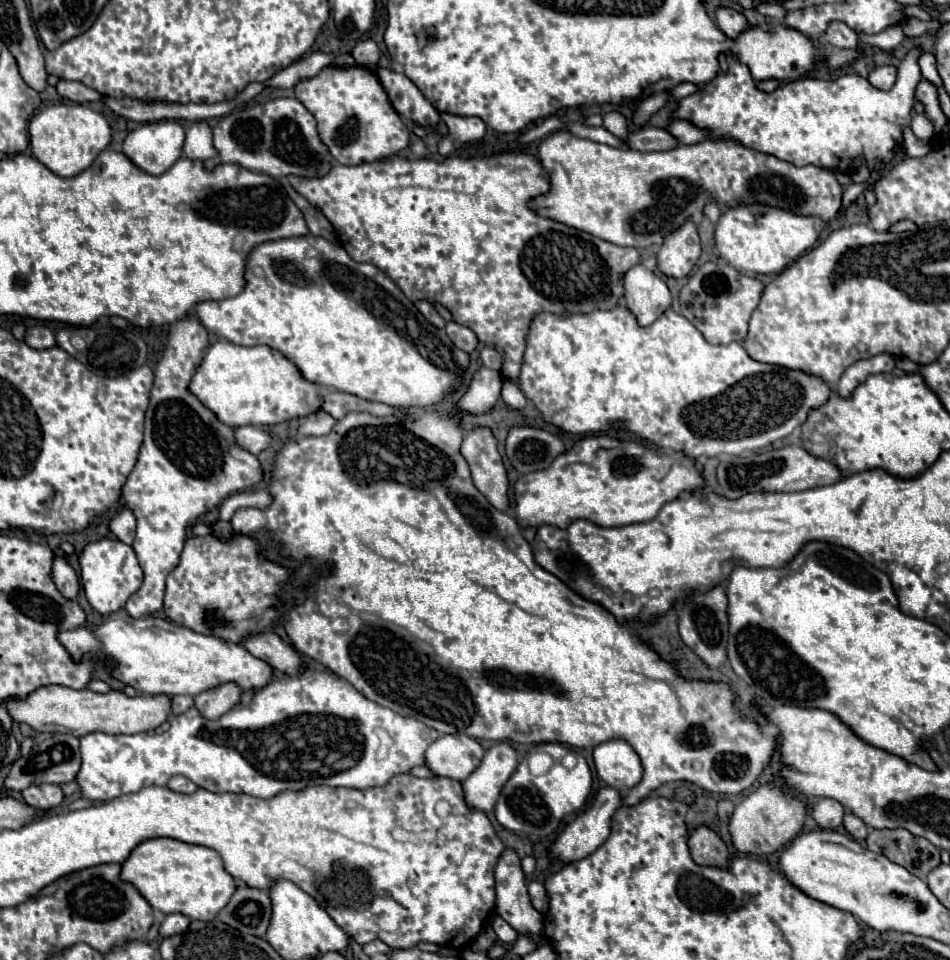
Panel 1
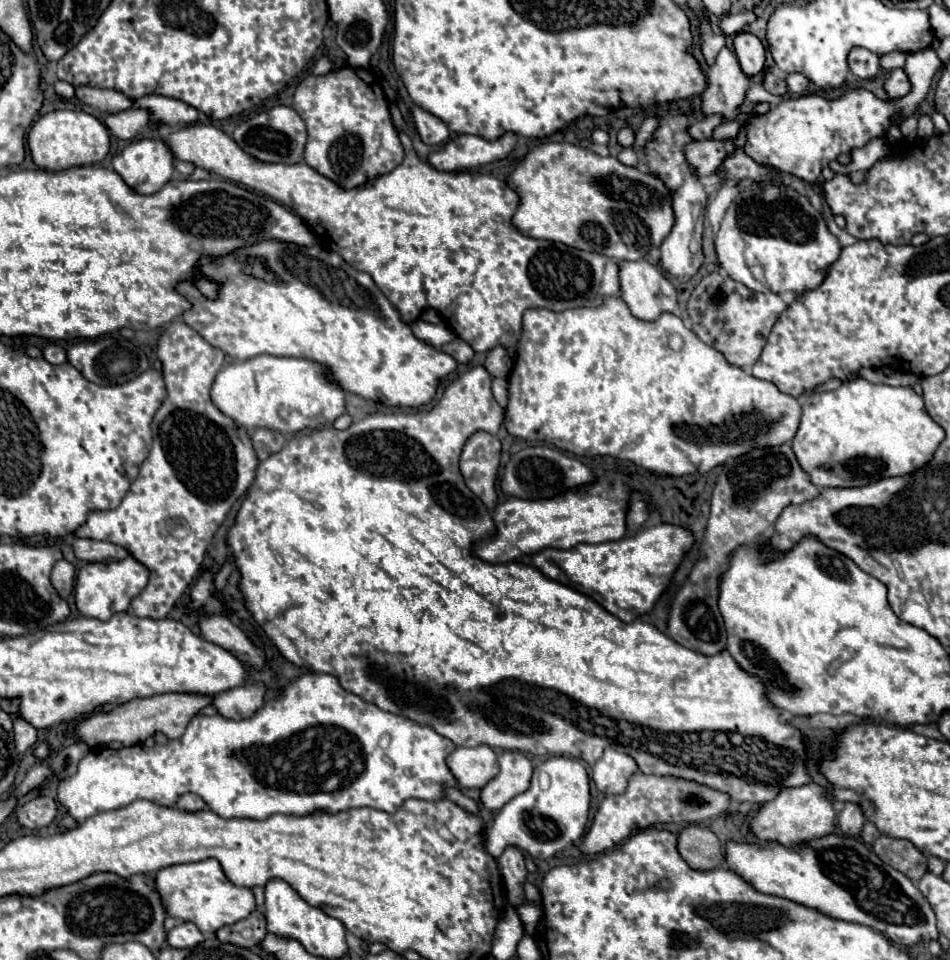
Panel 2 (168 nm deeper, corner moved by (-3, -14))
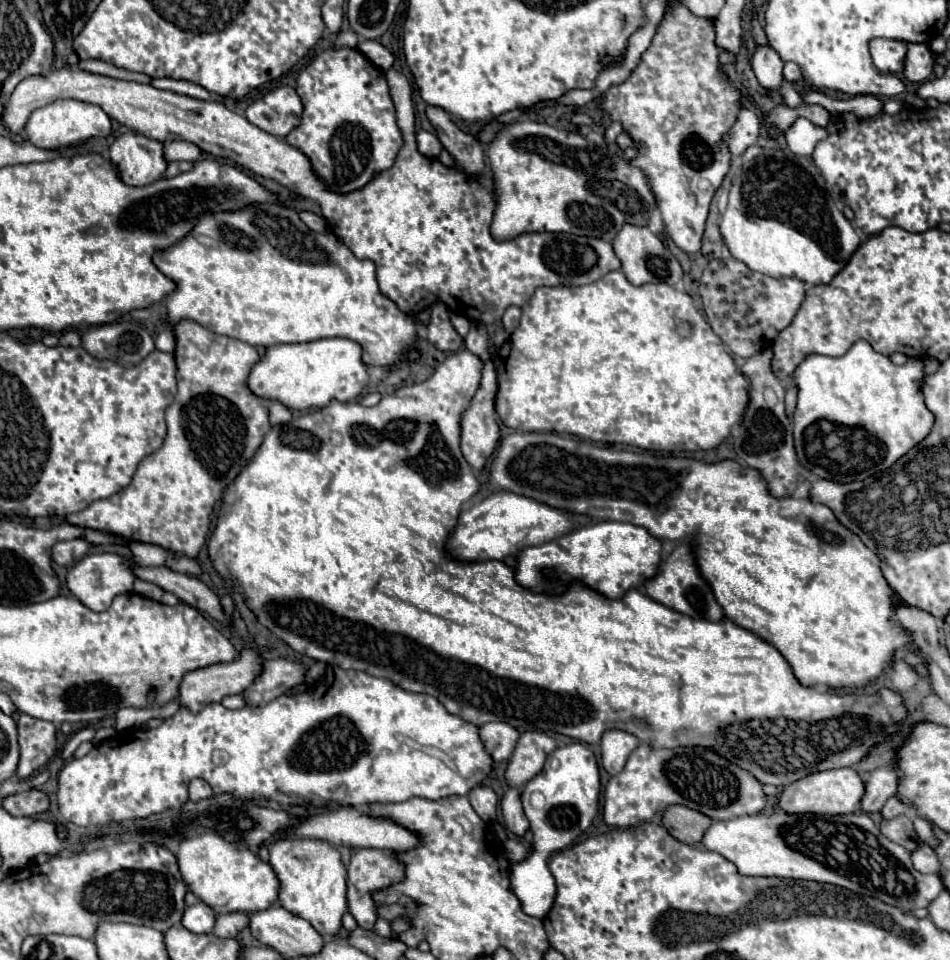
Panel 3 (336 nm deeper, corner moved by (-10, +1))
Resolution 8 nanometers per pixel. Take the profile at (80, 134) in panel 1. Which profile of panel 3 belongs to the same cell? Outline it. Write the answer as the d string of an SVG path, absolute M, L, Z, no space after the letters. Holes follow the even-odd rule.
M58 99L46 107L32 111L24 127L28 141L40 149L56 149L92 137L106 137L110 135L110 129L112 129L110 117L98 105L76 101L76 99Z

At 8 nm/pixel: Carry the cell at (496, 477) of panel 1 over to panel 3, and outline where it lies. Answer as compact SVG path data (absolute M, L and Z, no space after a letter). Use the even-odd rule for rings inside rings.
M486 361L484 369L482 369L480 387L478 387L476 395L472 397L470 407L462 413L462 419L460 419L460 447L462 447L462 455L470 463L470 467L474 467L476 471L484 469L486 459L492 455L492 451L496 449L498 439L500 439L500 429L498 429L498 423L496 423L496 415L494 415L496 389L498 389L498 381L496 381L494 365L492 365L492 361Z

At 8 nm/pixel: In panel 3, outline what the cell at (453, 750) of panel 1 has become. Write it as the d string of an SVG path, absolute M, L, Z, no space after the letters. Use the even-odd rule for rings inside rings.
M486 723L480 727L480 737L484 741L486 751L492 755L492 759L498 761L508 761L520 733L506 723Z

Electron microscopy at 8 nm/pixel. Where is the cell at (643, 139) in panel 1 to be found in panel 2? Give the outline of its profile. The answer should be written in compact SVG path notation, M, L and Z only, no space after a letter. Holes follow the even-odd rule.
M703 140L703 142L689 142L687 148L683 148L683 154L687 156L687 164L691 164L691 170L697 176L711 176L721 160L727 156L725 144L717 140Z

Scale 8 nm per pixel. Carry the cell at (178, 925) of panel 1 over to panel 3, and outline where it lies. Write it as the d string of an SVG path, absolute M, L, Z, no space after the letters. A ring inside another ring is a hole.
M202 901L188 907L182 917L182 925L192 933L210 933L216 921L216 913Z

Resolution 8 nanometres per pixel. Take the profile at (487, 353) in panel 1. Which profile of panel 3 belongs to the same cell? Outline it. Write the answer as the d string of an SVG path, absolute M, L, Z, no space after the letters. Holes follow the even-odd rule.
M508 307L506 309L506 313L504 313L504 317L502 317L502 323L504 323L504 329L508 331L508 333L512 333L516 327L518 327L518 321L520 321L520 315L522 315L522 309L520 307Z

